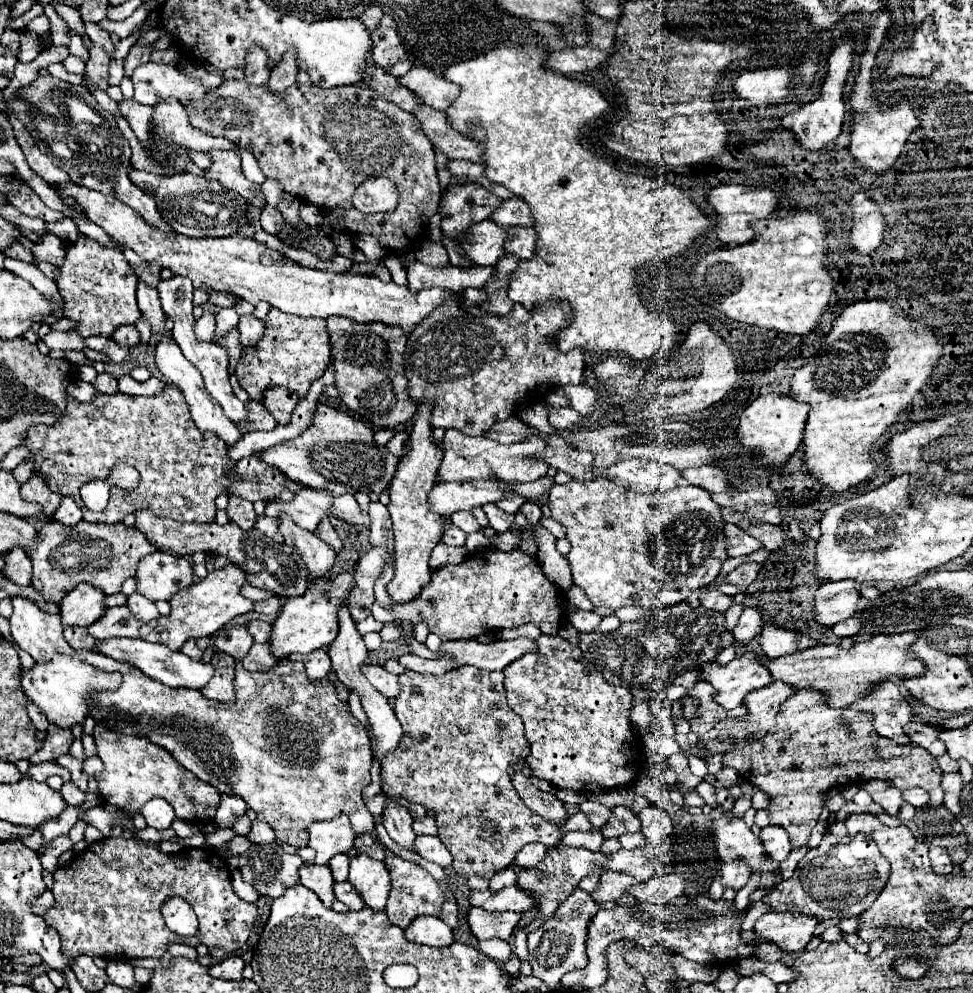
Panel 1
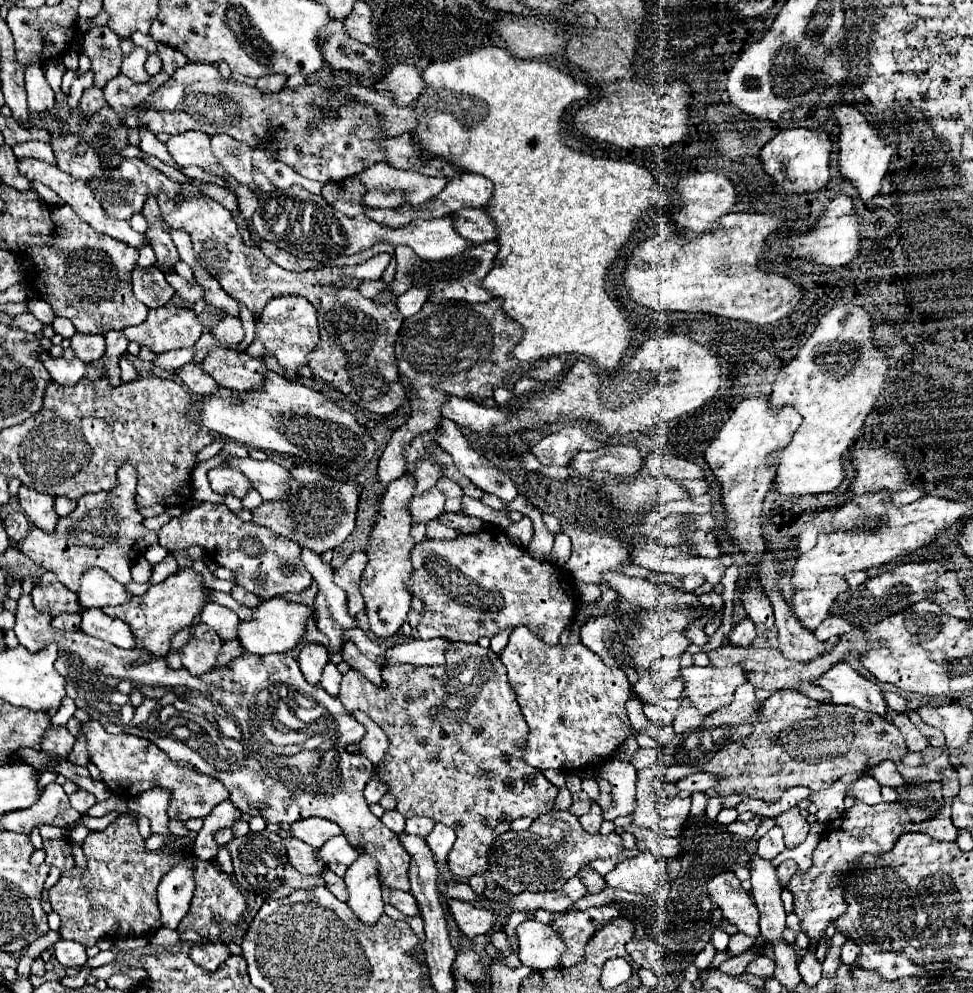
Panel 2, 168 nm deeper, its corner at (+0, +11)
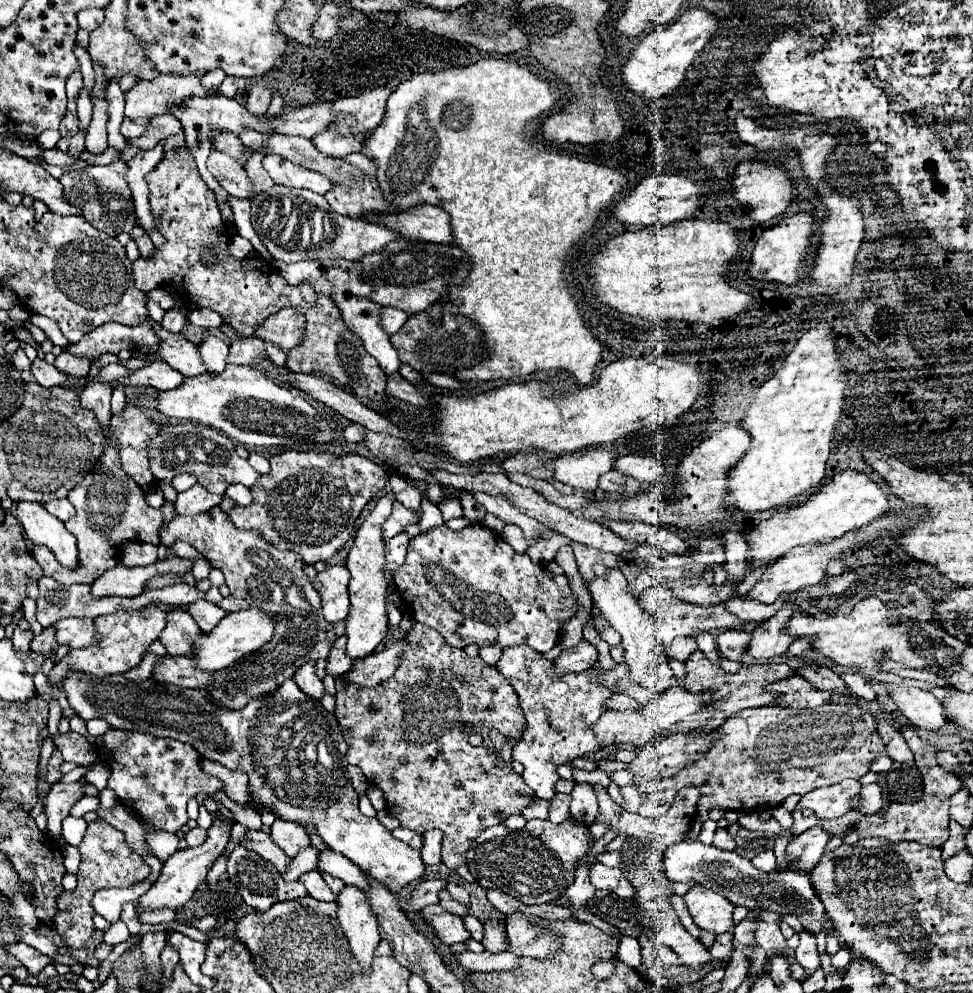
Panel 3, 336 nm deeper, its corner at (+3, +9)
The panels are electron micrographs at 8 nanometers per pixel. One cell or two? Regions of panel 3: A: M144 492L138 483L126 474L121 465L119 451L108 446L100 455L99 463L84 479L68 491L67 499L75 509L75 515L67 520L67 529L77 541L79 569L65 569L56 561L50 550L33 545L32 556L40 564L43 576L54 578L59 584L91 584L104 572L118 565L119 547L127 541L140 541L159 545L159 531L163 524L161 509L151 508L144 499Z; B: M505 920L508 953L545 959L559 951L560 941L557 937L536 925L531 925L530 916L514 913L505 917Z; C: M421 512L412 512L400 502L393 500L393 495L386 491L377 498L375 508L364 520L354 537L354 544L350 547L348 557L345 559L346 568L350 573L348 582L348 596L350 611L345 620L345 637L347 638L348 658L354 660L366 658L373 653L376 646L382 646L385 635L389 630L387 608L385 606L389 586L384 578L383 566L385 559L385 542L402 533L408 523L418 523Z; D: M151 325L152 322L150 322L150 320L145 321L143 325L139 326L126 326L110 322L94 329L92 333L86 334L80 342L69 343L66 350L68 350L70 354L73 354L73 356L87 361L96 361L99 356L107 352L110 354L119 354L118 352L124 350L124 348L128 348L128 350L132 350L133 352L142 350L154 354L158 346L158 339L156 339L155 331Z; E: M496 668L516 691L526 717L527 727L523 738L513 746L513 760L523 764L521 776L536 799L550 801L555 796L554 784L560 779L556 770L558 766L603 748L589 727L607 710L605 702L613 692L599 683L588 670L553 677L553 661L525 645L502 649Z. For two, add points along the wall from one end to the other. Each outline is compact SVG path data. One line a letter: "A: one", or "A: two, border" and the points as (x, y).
A: one
B: one
C: two, border (395, 501), (392, 504), (390, 513), (382, 523), (381, 538), (384, 542)
D: one
E: one

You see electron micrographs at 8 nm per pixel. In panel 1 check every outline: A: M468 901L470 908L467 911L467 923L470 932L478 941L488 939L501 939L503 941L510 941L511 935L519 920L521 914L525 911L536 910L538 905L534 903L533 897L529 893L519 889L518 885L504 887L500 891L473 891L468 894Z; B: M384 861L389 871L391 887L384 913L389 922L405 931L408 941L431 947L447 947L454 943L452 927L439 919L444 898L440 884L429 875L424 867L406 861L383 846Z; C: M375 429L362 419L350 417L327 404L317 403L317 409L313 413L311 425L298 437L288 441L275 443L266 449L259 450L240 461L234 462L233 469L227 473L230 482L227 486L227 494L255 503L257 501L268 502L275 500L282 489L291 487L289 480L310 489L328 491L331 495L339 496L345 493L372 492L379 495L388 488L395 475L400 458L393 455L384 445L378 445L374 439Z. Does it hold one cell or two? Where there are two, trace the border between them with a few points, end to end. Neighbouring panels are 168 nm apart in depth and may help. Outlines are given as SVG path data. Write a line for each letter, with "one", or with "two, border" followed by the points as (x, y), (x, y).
A: two, border (470, 907), (478, 906), (490, 912), (510, 910), (521, 913)
B: two, border (438, 916), (421, 914), (404, 930)
C: two, border (255, 454), (280, 470), (288, 480)

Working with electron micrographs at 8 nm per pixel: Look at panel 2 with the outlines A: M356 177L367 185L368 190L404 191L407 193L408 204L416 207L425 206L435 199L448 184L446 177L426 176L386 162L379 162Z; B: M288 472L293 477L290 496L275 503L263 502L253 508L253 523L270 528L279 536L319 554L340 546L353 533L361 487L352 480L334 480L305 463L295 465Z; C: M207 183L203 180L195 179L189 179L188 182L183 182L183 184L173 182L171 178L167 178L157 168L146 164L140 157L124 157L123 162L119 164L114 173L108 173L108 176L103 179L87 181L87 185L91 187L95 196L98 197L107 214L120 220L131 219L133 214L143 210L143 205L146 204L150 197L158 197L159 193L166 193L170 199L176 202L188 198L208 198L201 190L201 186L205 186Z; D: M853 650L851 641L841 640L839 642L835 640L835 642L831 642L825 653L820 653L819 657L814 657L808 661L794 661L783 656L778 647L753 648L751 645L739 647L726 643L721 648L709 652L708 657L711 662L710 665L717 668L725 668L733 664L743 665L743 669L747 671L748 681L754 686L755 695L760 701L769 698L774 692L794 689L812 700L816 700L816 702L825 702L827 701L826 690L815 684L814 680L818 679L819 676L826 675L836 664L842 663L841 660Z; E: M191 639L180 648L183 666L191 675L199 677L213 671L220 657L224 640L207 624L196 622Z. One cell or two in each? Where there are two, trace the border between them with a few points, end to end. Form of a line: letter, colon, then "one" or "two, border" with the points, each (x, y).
A: one
B: one
C: one
D: one
E: one

